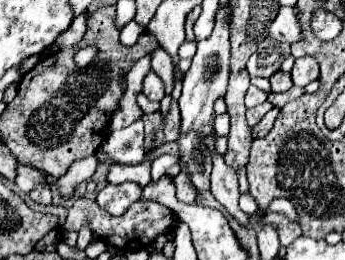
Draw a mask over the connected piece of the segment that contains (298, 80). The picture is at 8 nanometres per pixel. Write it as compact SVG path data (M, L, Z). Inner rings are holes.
M313 57L297 59L295 65L293 65L291 75L293 75L293 83L297 87L305 87L311 81L317 81L319 79L319 63L317 63L317 59L313 59Z

